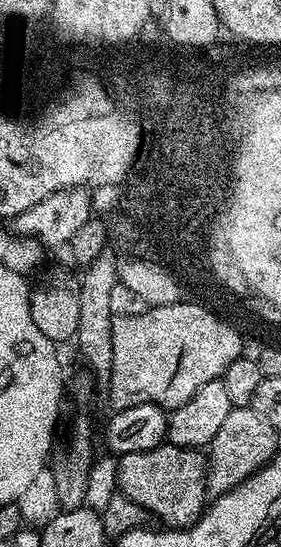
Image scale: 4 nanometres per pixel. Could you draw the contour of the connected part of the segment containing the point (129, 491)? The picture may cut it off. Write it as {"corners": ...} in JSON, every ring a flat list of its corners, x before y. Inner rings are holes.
{"corners":[[165,444,158,448,150,448,146,452,130,452,119,455,116,466,116,482,119,493,124,494,134,504,138,504,153,519,157,518,157,523,174,530,185,530,187,526,192,526,199,519,206,509,206,475,208,472,208,460,203,449,182,448]]}

